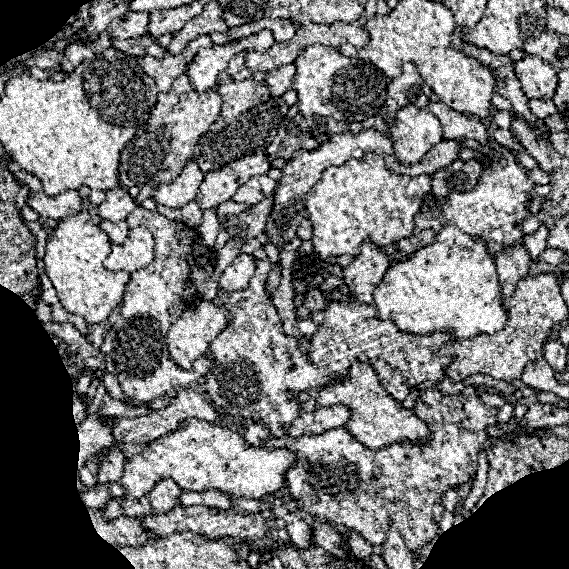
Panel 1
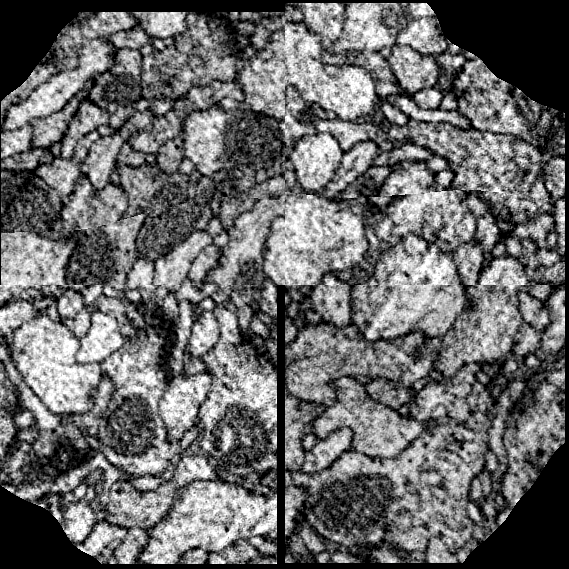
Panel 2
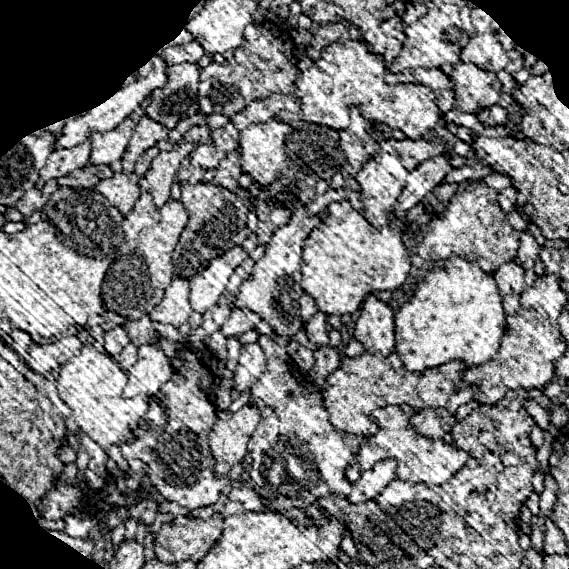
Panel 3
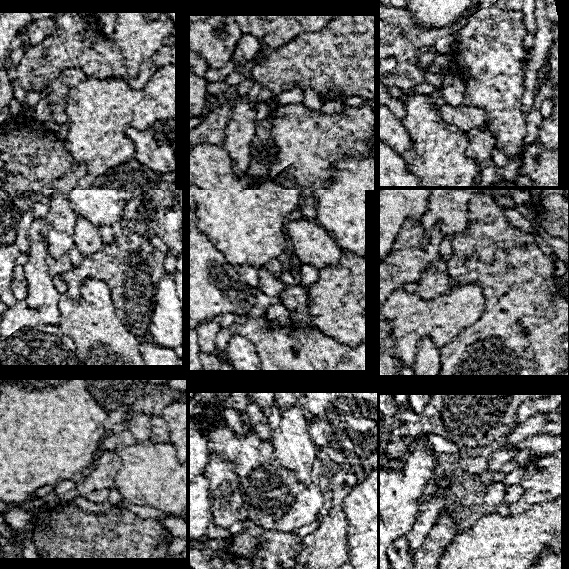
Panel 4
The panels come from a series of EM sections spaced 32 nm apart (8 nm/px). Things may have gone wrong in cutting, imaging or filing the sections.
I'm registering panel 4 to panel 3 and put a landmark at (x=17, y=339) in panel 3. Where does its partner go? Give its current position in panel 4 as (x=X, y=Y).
(x=66, y=489)

